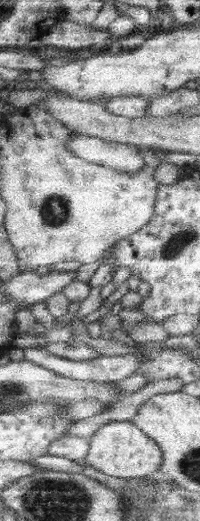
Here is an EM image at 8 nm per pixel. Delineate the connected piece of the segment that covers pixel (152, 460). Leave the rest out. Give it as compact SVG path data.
M132 420L114 421L101 426L91 437L91 451L85 462L103 473L125 479L146 478L160 474L164 448Z

